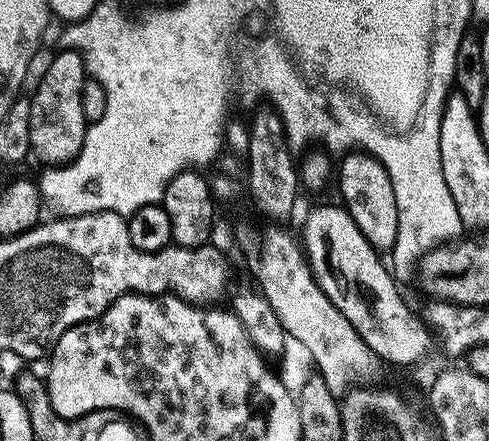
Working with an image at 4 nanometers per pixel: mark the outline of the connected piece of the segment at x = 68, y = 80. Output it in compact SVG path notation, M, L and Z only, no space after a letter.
M60 50L48 64L48 69L36 84L36 93L30 96L30 146L31 155L37 156L44 166L63 166L73 160L84 144L86 121L82 114L82 86L86 79L83 56L75 50Z

